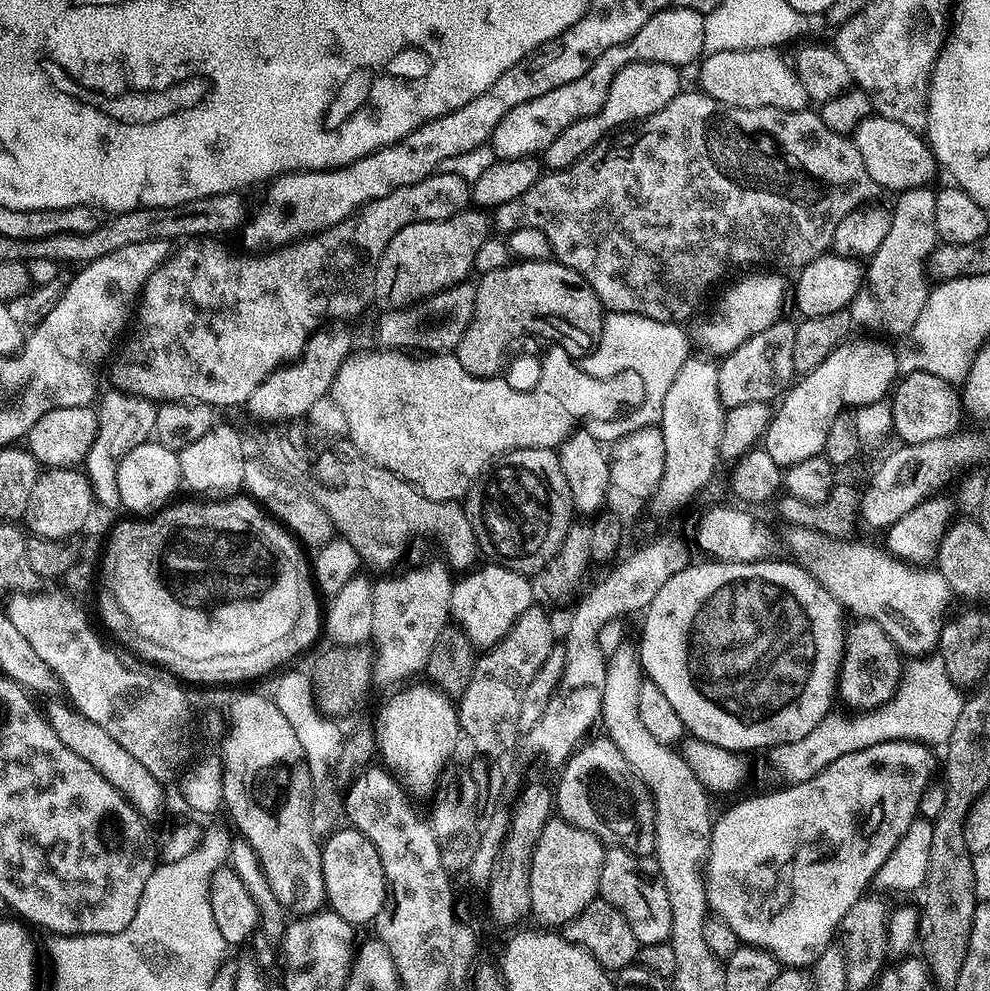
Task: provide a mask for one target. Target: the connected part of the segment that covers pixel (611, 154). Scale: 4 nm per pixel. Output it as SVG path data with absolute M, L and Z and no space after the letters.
M681 90L674 99L666 102L666 106L662 106L662 110L650 114L627 130L605 136L585 156L578 158L578 162L568 168L558 168L541 175L534 186L526 190L526 194L518 194L518 198L502 202L502 206L494 209L490 216L495 231L497 228L500 234L507 234L523 228L542 230L542 234L550 238L555 259L570 270L582 274L592 293L608 312L629 312L678 325L683 325L684 320L695 314L696 307L703 302L704 295L723 274L727 264L785 264L788 268L799 270L811 260L825 255L832 247L838 222L842 222L842 218L846 218L846 214L856 208L867 205L874 193L870 174L866 174L866 162L862 162L862 154L858 154L855 143L849 137L839 136L830 130L816 110L787 112L781 108L735 108L706 95L702 90L695 91Z

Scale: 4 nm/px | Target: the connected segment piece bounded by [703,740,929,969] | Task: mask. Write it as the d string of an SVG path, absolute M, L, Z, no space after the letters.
M887 740L874 746L866 746L866 750L858 750L854 754L842 754L842 758L823 765L819 770L813 771L816 773L809 780L801 778L789 783L787 785L789 788L780 788L777 792L764 792L761 796L740 800L733 808L726 809L720 817L717 815L711 825L706 857L708 874L706 872L706 879L703 881L707 907L711 911L712 908L716 911L713 913L732 931L741 945L770 952L784 966L798 969L811 966L833 943L846 910L850 910L850 906L854 906L854 902L858 902L860 897L869 891L868 883L876 880L876 871L886 862L887 856L894 851L899 840L911 826L920 795L927 783L927 750L929 751L923 743L911 740Z

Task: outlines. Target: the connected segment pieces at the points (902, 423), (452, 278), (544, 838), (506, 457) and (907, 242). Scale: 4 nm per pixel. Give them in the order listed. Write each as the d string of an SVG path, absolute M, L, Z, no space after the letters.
M914 372L895 385L890 396L892 426L904 444L930 442L934 438L953 435L961 427L962 396L953 385L932 373Z
M465 210L448 220L407 224L398 230L398 234L394 234L394 238L390 238L378 262L376 279L370 285L375 303L380 303L384 310L408 308L467 281L468 271L471 273L476 263L476 252L489 236L489 217L480 210Z
M550 818L544 823L542 834L532 851L530 878L530 913L537 925L548 930L556 930L570 921L586 906L597 899L597 878L600 874L605 845L596 836L578 830L572 824L559 818Z
M515 448L513 452L506 452L503 456L499 457L483 475L486 478L486 482L473 483L470 489L470 495L466 500L468 521L474 530L474 538L476 539L479 555L483 557L485 561L493 564L501 564L503 568L509 568L515 572L525 574L540 572L550 562L550 558L554 558L554 554L562 546L562 538L566 538L566 530L570 523L570 517L568 517L568 515L573 515L574 512L572 499L570 498L570 486L566 486L566 474L562 474L559 455L551 448Z
M928 186L907 188L895 197L896 205L890 208L890 234L882 238L882 246L878 246L878 250L867 261L866 282L861 283L850 305L853 322L865 328L868 331L865 333L879 334L884 338L907 337L926 306L930 291L926 281L926 261L938 243L934 226L935 197L936 192Z

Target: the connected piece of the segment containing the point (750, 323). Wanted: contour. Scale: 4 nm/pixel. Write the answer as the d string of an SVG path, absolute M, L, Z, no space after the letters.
M744 276L724 292L712 324L700 324L696 328L696 340L716 358L723 358L733 352L746 338L766 330L773 322L781 319L784 308L784 280L780 276Z

